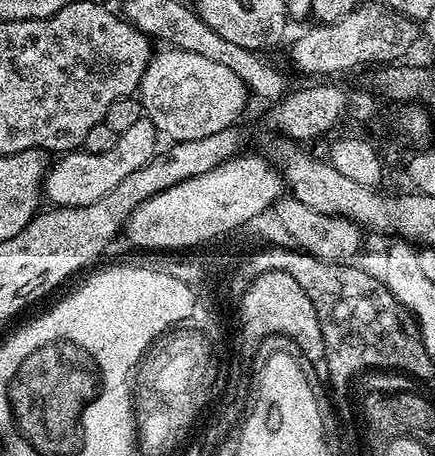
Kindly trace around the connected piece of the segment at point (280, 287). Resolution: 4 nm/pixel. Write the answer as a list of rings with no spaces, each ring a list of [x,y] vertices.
[[[271,271],[253,279],[247,290],[238,299],[239,326],[243,329],[243,338],[247,342],[263,342],[274,334],[295,342],[294,349],[301,355],[302,361],[312,371],[322,371],[325,366],[325,340],[321,336],[321,324],[313,300],[305,296],[305,291],[288,272]]]

